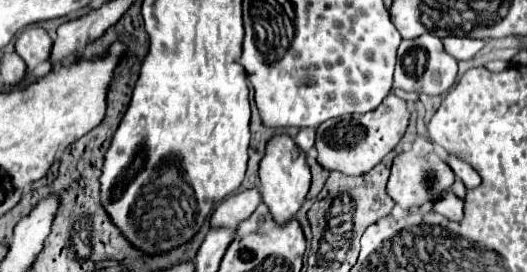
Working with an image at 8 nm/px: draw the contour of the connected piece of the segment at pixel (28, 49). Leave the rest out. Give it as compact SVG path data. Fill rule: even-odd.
M26 28L18 40L16 40L16 52L24 58L24 62L28 64L28 68L32 70L34 66L38 66L40 62L46 62L50 56L50 48L52 48L52 38L50 34L40 28Z

